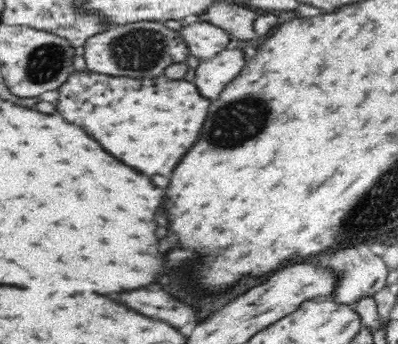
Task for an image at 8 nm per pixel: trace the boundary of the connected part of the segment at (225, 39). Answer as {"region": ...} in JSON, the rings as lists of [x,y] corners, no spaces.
{"region":[[[200,19],[182,27],[179,34],[189,53],[199,60],[212,59],[217,53],[226,49],[230,41],[229,33],[209,21]]]}

